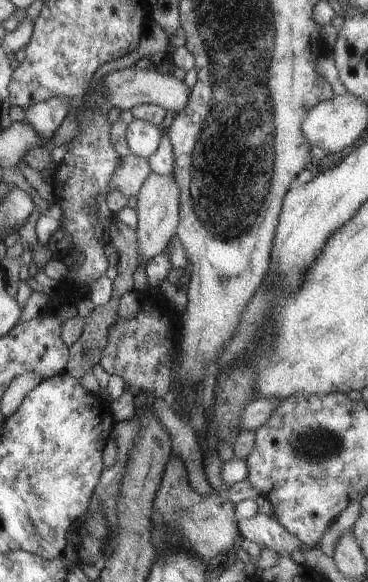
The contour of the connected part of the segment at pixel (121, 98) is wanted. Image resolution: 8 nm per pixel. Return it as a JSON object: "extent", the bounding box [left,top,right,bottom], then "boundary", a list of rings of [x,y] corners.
{"extent":[102,65,191,113],"boundary":[[[134,65],[123,70],[110,72],[104,77],[102,93],[104,100],[110,102],[113,107],[120,108],[120,111],[132,109],[140,104],[157,105],[176,113],[182,110],[190,98],[191,89],[178,80],[172,74],[162,74],[155,68],[154,70],[140,69]]]}

